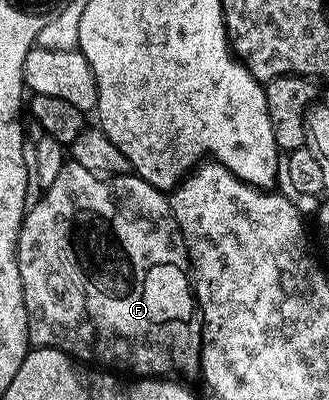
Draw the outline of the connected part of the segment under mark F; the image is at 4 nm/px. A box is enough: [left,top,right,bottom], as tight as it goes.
[18,162,202,377]

